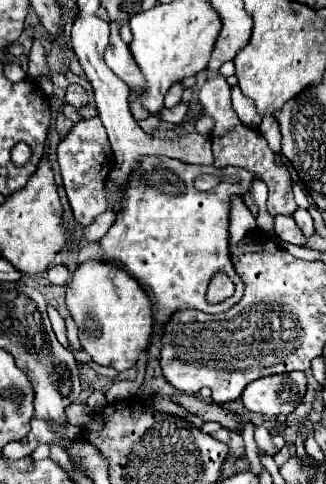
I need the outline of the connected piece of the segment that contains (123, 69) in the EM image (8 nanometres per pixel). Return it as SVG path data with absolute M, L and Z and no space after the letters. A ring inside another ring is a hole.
M119 21L110 22L111 32L109 47L105 51L105 63L109 65L109 69L119 79L123 79L129 85L129 89L133 89L131 93L141 95L143 89L145 89L145 77L143 77L141 69L137 67L137 63L135 63L129 47L119 37L119 29L121 29L121 23Z

